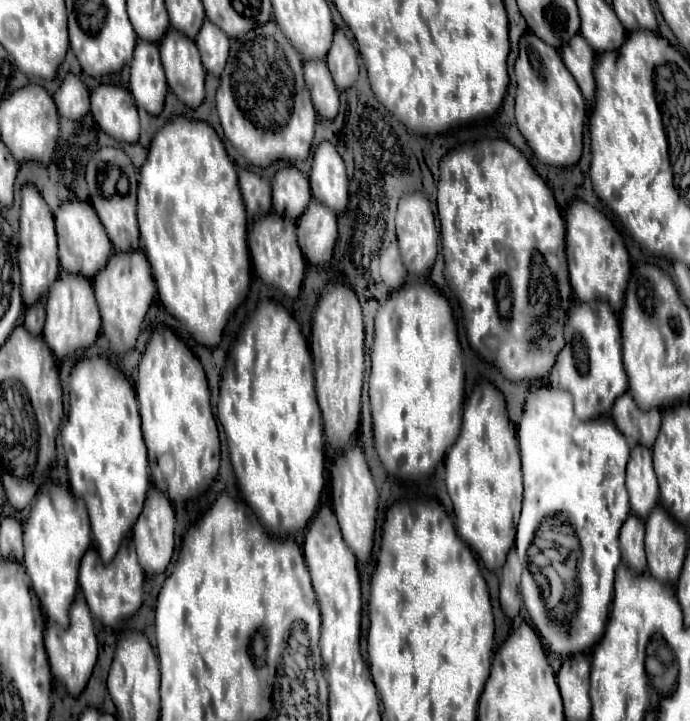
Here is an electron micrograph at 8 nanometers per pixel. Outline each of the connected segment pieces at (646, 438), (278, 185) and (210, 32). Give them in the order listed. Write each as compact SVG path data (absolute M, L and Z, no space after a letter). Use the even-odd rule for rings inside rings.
M625 392L625 396L621 396L613 406L613 420L623 436L633 440L635 444L653 448L661 428L661 412L657 408L641 412L635 406L631 394Z
M285 166L277 170L273 178L273 212L279 216L289 216L299 220L311 200L311 188L307 176L303 176L295 166Z
M205 20L195 44L201 52L205 70L213 76L221 76L229 56L229 36L225 36L225 32L221 32L213 22Z

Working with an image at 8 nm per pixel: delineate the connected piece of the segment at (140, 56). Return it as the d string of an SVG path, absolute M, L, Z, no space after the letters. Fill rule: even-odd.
M139 40L131 62L131 94L139 108L159 116L165 104L167 82L159 58L159 46Z

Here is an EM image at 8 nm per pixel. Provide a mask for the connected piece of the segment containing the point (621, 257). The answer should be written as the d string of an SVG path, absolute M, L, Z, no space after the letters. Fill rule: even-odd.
M575 200L565 212L565 228L567 228L569 274L577 300L579 302L605 300L611 304L613 312L619 314L623 308L625 288L631 272L629 254L625 250L621 234L599 210L581 200Z

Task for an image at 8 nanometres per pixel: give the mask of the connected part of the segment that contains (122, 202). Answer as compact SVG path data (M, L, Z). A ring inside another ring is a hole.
M101 148L93 154L87 166L89 202L95 208L101 224L115 252L135 252L141 250L141 240L137 232L137 170L133 168L129 156L121 148Z

